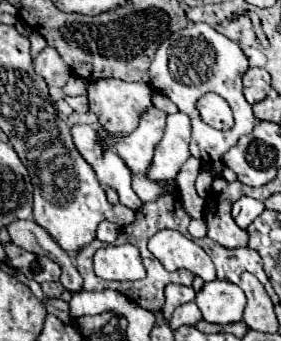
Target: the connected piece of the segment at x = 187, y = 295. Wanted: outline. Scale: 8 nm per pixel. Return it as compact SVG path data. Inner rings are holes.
M169 283L165 287L165 307L163 307L163 317L169 321L171 315L173 315L173 309L183 305L183 303L189 303L195 299L195 291L191 287L183 287L183 285L175 285L175 283Z

